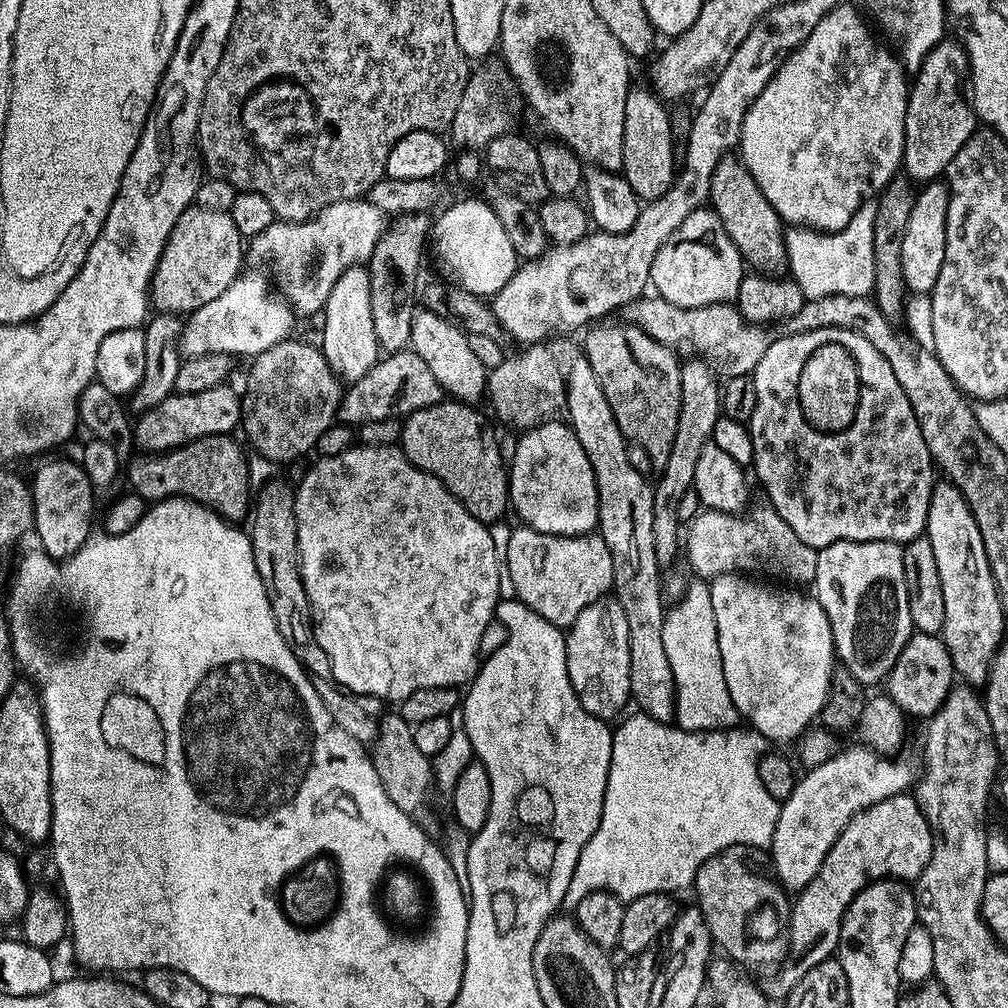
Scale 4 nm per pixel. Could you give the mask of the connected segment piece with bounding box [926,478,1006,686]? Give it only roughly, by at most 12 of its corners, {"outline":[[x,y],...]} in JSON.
{"outline":[[933,483],[926,535],[963,683],[988,683],[1006,617],[962,490]]}

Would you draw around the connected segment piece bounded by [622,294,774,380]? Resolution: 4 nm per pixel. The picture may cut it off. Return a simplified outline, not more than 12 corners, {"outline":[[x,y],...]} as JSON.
{"outline":[[644,294],[625,324],[717,377],[751,376],[773,329],[732,304]]}

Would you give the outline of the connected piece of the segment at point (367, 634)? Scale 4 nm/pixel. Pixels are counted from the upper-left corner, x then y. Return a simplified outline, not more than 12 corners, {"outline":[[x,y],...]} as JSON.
{"outline":[[399,447],[294,488],[332,680],[471,685],[489,525]]}

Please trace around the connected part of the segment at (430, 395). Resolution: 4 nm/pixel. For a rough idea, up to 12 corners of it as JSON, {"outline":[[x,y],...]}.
{"outline":[[391,352],[343,389],[349,426],[407,418],[441,403],[416,352]]}

